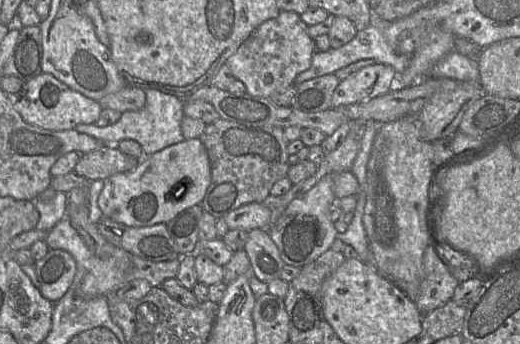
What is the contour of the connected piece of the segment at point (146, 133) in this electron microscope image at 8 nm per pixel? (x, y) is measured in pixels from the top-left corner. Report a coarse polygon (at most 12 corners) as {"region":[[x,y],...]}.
{"region":[[147,89],[145,106],[114,124],[74,129],[151,155],[185,138],[184,99]]}

